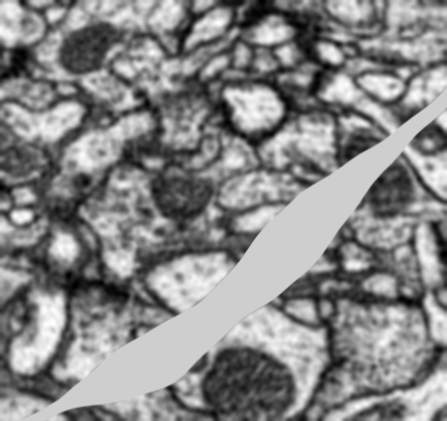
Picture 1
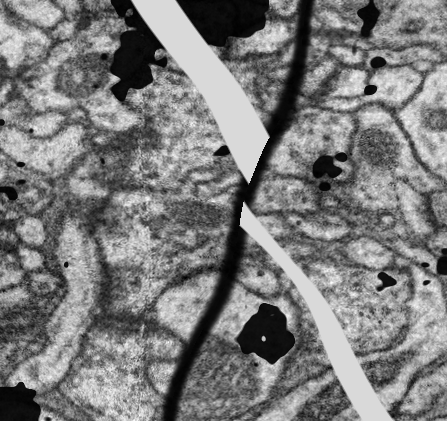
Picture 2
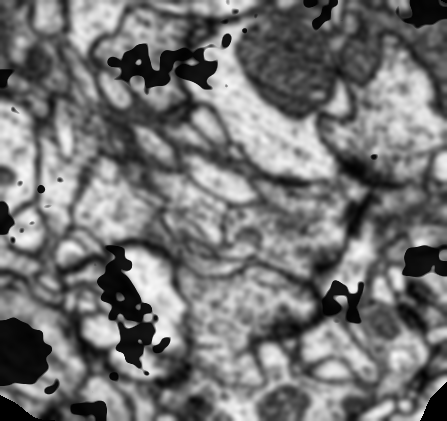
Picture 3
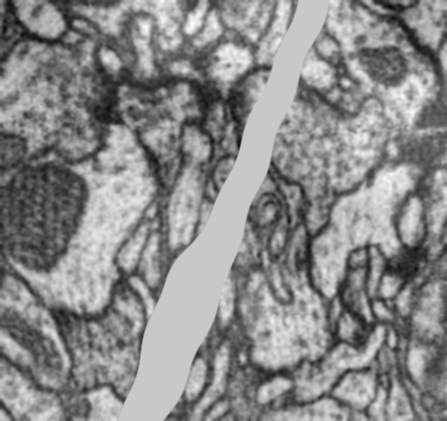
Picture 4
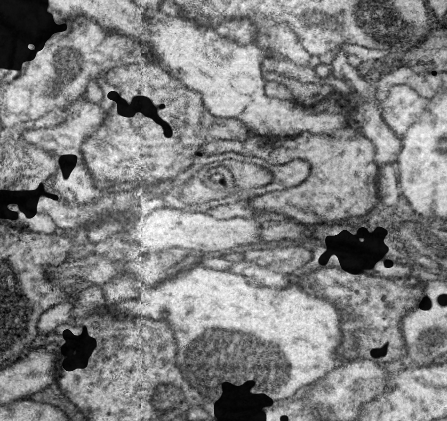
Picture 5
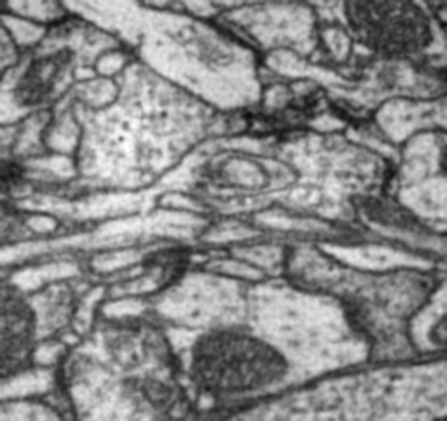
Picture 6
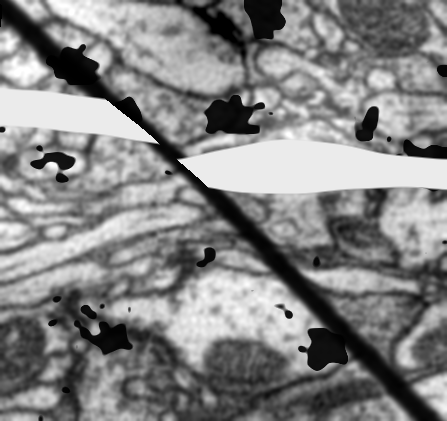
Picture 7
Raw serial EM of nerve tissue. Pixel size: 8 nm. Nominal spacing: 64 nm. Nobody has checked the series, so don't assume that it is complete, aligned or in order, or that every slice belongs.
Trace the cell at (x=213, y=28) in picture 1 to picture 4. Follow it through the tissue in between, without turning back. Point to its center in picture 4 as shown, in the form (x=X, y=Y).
(x=410, y=225)

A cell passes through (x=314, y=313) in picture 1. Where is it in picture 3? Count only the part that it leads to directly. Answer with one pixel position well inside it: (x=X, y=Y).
(x=203, y=118)

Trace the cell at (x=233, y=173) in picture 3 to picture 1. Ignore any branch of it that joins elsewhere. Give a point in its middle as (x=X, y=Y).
(x=259, y=220)

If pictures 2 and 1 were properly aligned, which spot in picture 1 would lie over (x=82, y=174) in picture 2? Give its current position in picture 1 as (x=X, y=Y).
(x=78, y=149)

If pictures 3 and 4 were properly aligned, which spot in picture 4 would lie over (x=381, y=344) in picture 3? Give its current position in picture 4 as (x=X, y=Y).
(x=255, y=4)

